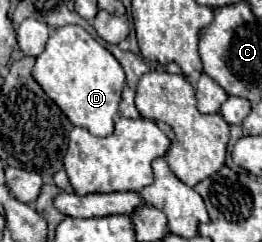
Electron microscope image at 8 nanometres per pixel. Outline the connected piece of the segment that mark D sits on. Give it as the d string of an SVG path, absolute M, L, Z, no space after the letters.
M66 25L56 29L54 35L50 35L44 53L36 57L32 77L64 111L64 115L68 115L72 125L84 127L98 137L108 137L114 131L114 117L118 113L126 75L116 57L106 47L102 47L84 27Z

